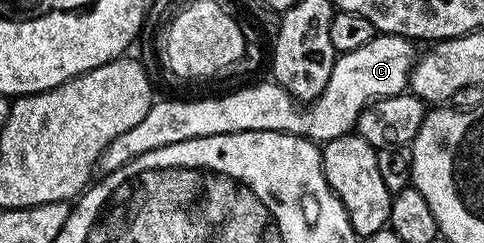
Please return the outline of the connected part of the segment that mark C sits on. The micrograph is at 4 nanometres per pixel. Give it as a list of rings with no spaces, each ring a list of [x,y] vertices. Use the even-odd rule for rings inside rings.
[[[377,34],[366,46],[350,50],[350,54],[337,55],[330,70],[330,82],[326,90],[308,103],[300,103],[281,84],[252,84],[225,96],[208,96],[205,100],[160,100],[150,106],[146,118],[138,126],[118,134],[106,150],[102,150],[98,165],[107,174],[126,166],[134,158],[174,142],[186,142],[190,138],[202,138],[231,132],[289,132],[292,136],[304,136],[313,142],[327,142],[339,136],[349,135],[355,129],[356,120],[364,107],[374,100],[397,96],[408,88],[408,76],[418,59],[418,51],[407,36]]]

